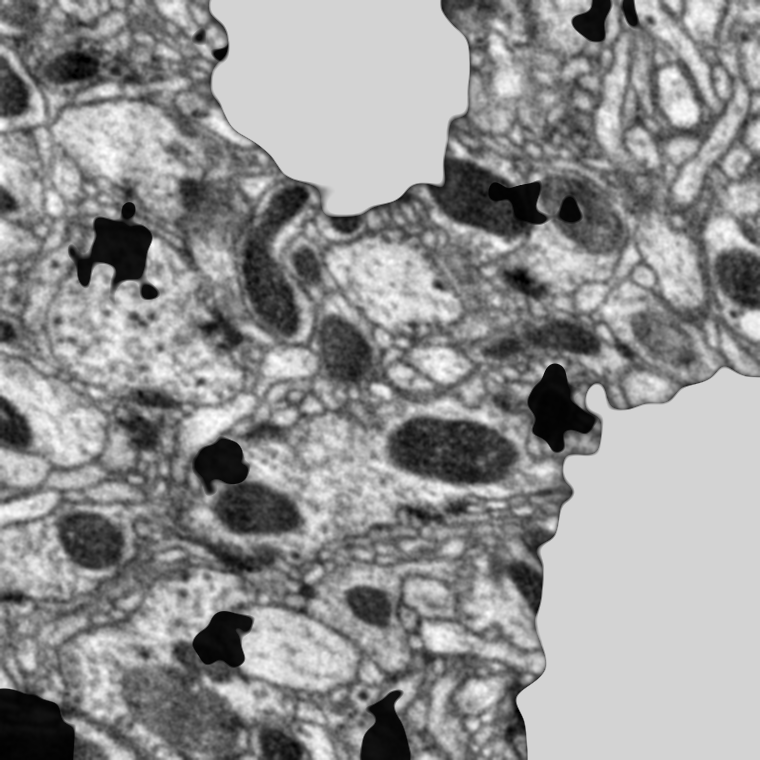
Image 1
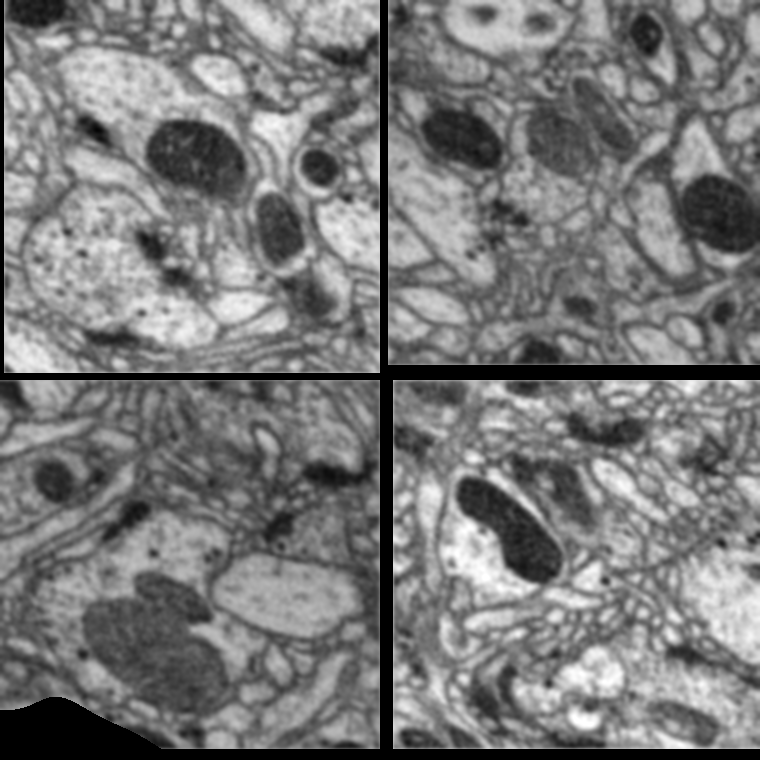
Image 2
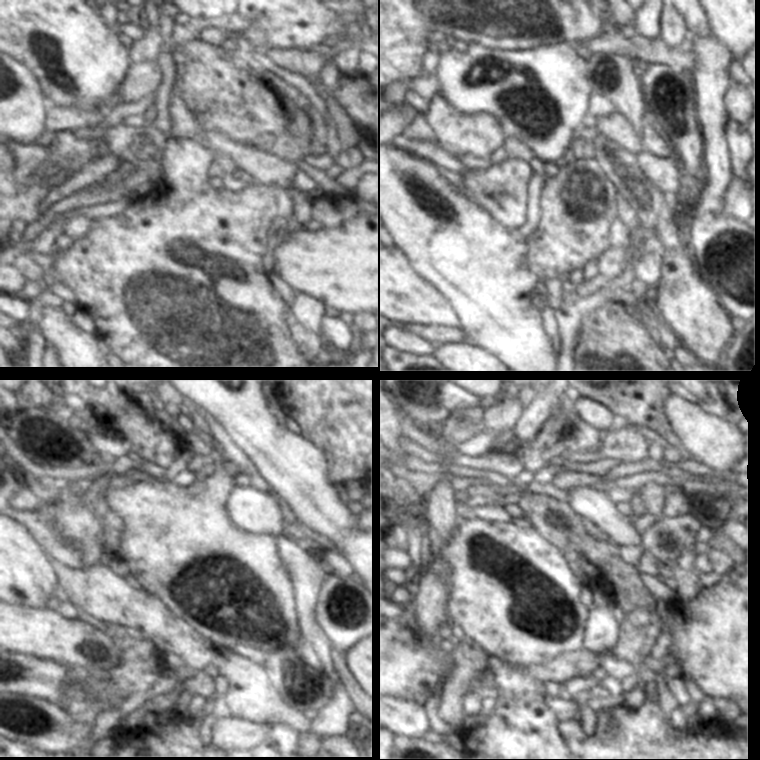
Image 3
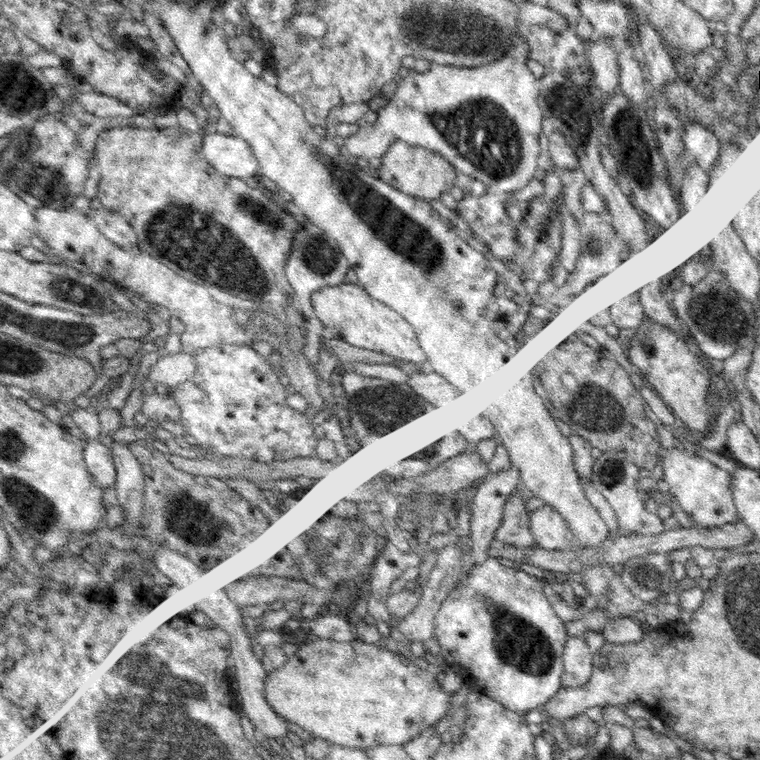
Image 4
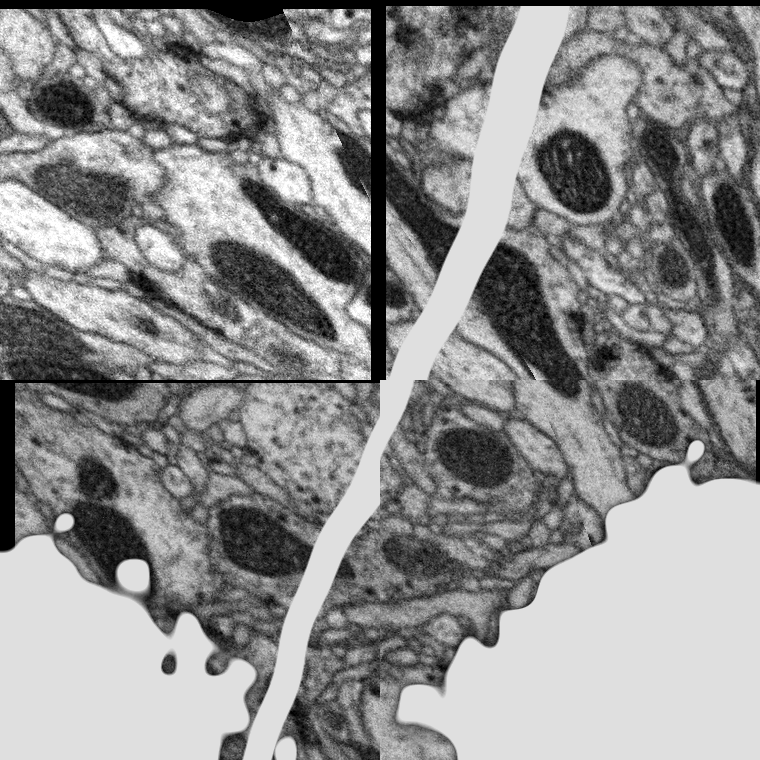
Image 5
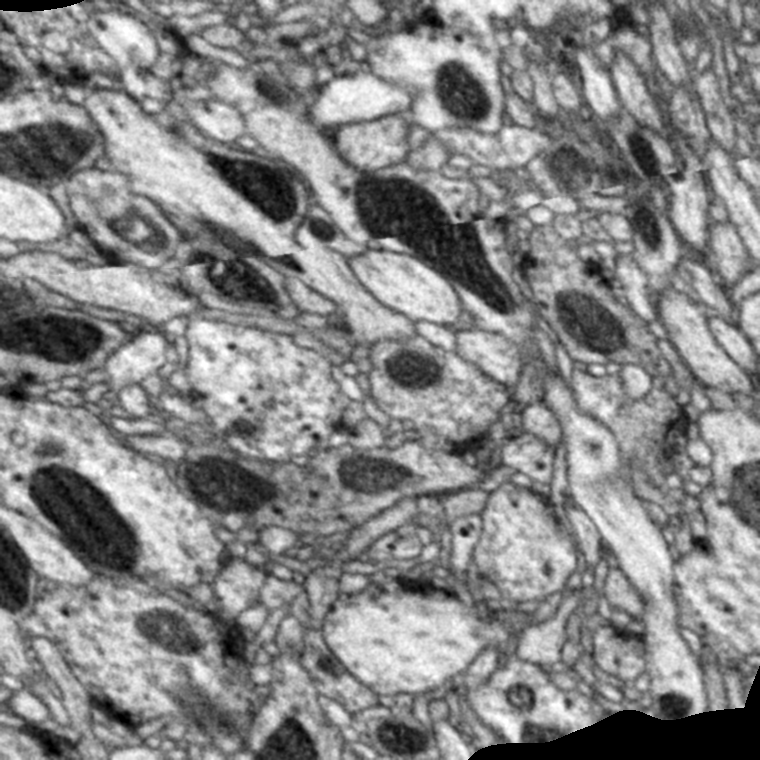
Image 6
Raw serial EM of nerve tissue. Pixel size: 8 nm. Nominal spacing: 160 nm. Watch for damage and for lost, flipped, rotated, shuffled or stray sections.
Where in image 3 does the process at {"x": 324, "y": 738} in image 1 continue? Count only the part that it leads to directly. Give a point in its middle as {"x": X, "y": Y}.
{"x": 310, "y": 311}

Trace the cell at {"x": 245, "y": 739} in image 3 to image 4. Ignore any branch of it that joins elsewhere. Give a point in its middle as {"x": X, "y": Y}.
{"x": 174, "y": 370}

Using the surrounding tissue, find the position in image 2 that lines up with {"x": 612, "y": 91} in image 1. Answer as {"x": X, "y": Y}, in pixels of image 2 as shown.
{"x": 587, "y": 27}

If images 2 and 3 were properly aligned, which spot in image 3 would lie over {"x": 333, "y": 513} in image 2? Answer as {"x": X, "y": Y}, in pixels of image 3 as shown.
{"x": 365, "y": 180}

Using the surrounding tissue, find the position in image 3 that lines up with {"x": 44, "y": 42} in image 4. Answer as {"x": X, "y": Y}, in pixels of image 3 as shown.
{"x": 78, "y": 399}

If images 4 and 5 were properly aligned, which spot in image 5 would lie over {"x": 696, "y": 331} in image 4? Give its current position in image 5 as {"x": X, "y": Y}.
{"x": 755, "y": 349}

